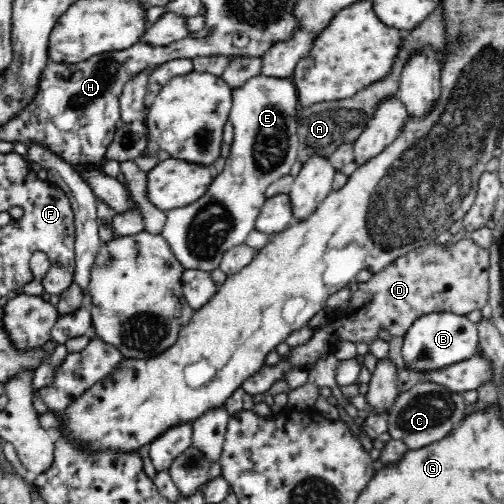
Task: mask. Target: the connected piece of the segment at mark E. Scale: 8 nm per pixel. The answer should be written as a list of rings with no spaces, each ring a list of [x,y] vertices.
[[[254,76],[254,78],[250,78],[242,87],[235,88],[231,92],[233,98],[233,105],[231,106],[231,111],[229,112],[229,119],[233,125],[234,138],[231,143],[230,155],[227,157],[224,166],[224,170],[218,173],[217,176],[213,178],[211,185],[208,187],[208,190],[196,201],[190,204],[186,204],[180,208],[173,208],[165,211],[166,222],[163,226],[161,235],[166,239],[166,243],[168,243],[168,247],[170,247],[170,251],[174,253],[174,258],[178,260],[182,266],[184,266],[184,270],[199,270],[204,272],[212,273],[213,270],[219,268],[220,263],[222,262],[222,256],[231,248],[235,246],[240,246],[244,244],[246,238],[248,238],[248,234],[252,232],[255,228],[255,219],[260,214],[260,210],[262,205],[264,204],[267,196],[265,195],[266,189],[270,184],[276,182],[280,177],[285,177],[290,174],[290,168],[294,166],[294,162],[297,160],[298,148],[299,148],[299,139],[298,134],[296,132],[296,128],[298,128],[298,111],[297,109],[300,107],[298,102],[298,95],[296,94],[296,88],[294,88],[293,82],[289,79],[278,79],[278,78],[269,78],[268,76]]]

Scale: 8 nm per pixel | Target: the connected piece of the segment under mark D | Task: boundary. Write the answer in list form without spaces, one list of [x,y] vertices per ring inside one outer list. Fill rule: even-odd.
[[[470,236],[446,244],[430,242],[417,250],[410,250],[373,274],[373,278],[367,282],[349,283],[350,300],[346,308],[328,316],[323,326],[312,329],[312,336],[306,343],[290,347],[287,354],[279,356],[276,364],[265,363],[256,374],[244,380],[241,387],[251,395],[275,391],[283,385],[289,370],[308,370],[326,352],[333,352],[335,344],[350,341],[370,345],[378,339],[380,330],[402,338],[415,320],[433,312],[467,316],[474,310],[486,311],[489,302],[489,264],[489,249],[478,246]]]

